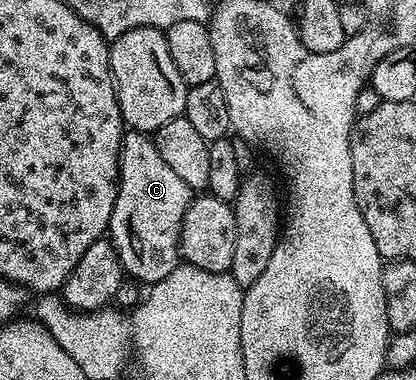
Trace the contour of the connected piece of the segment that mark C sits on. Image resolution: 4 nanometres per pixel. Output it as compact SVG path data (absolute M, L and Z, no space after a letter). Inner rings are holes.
M133 131L123 132L118 160L116 207L112 207L108 240L127 278L151 286L178 268L180 227L191 200L192 190L188 183L179 179L169 169L168 163L160 159L160 151L156 151L153 136Z

